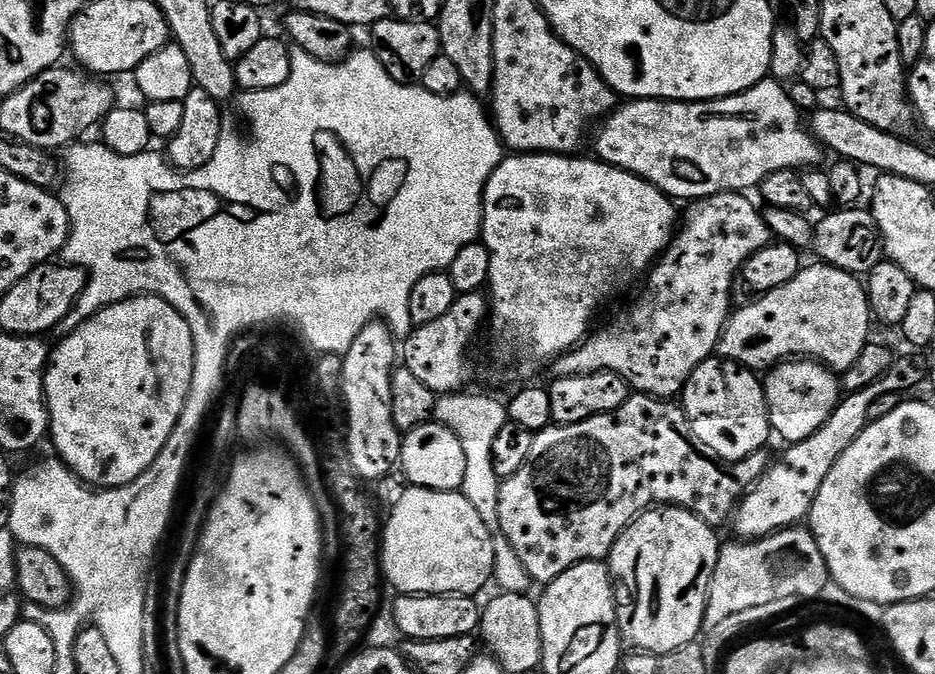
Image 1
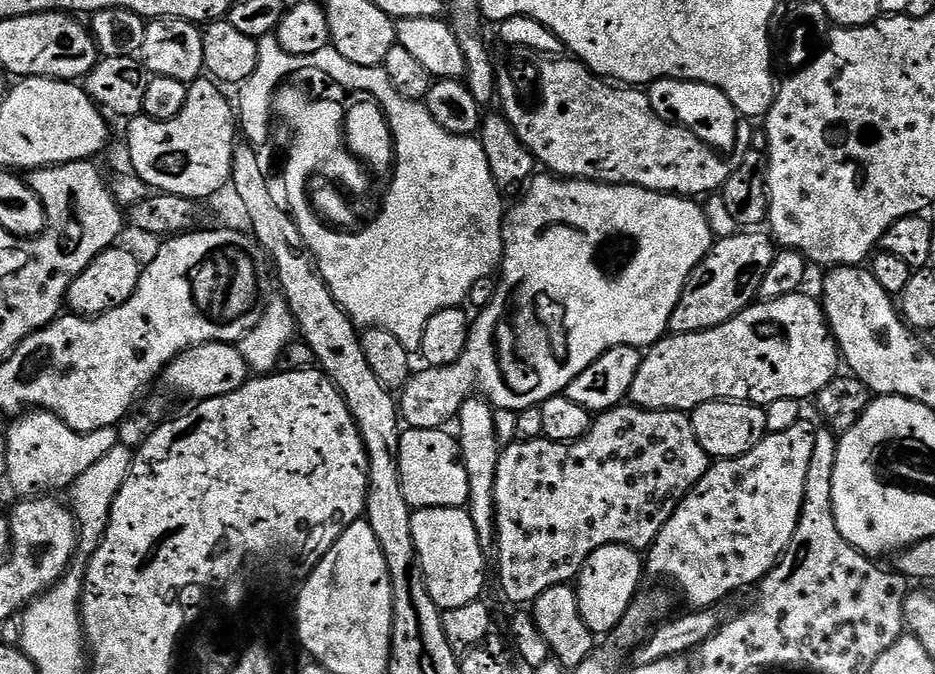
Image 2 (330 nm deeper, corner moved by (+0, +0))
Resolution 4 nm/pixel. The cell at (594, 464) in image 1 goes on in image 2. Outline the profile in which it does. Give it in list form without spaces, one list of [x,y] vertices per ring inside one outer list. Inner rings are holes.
[[[621,406],[611,408],[609,412],[601,412],[593,419],[592,428],[581,440],[571,440],[568,444],[557,444],[554,440],[541,438],[539,440],[521,440],[513,442],[501,451],[498,462],[498,474],[494,486],[494,498],[496,499],[496,568],[500,571],[500,588],[504,596],[516,606],[528,606],[542,594],[542,590],[550,590],[550,586],[567,584],[575,581],[580,575],[582,566],[594,550],[598,550],[607,544],[621,544],[627,548],[647,550],[658,538],[662,526],[670,522],[674,510],[694,490],[694,486],[706,475],[710,467],[710,458],[706,450],[698,442],[694,434],[692,417],[686,412],[659,412],[649,408],[637,408],[635,406]]]

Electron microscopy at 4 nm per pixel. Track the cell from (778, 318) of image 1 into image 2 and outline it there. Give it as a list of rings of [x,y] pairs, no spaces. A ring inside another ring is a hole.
[[[804,290],[786,294],[782,298],[774,298],[773,300],[760,300],[743,308],[734,318],[730,318],[726,322],[722,322],[722,326],[714,326],[707,328],[701,332],[691,332],[690,334],[668,334],[663,340],[651,345],[643,353],[644,361],[642,366],[638,366],[638,374],[634,378],[634,386],[630,386],[628,391],[628,400],[637,408],[649,408],[650,410],[658,410],[659,412],[686,412],[691,413],[693,408],[702,406],[706,402],[714,402],[715,400],[738,400],[750,404],[759,404],[767,406],[778,402],[782,398],[790,398],[791,400],[799,400],[801,402],[811,401],[818,395],[827,384],[838,374],[836,367],[841,367],[842,357],[840,347],[836,345],[836,338],[832,335],[831,328],[828,327],[828,319],[824,316],[824,310],[819,299],[816,300],[812,296],[807,296]]]

